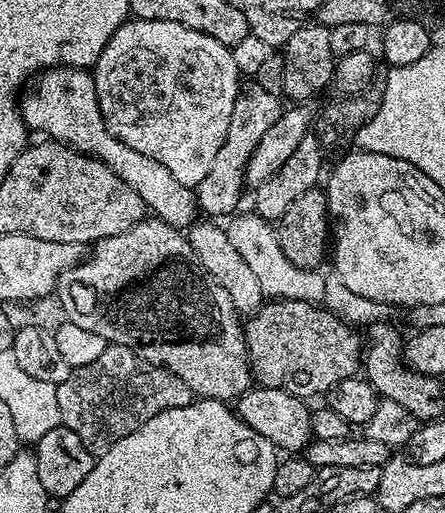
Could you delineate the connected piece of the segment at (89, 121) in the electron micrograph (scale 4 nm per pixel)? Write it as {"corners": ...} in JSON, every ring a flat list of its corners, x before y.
{"corners":[[68,66,46,68,32,84,33,89,29,93,26,91,19,100,26,129,46,132,44,135,48,139,68,144,77,152,85,152,102,160,143,198,146,209,156,219,167,222,172,228,185,230,194,223,196,216,193,215,199,212,194,189,183,186,183,182,179,182,179,178,175,178,167,166,155,162,155,158,147,158,147,154,131,150,131,146,115,138,115,134,105,127,92,71]]}

